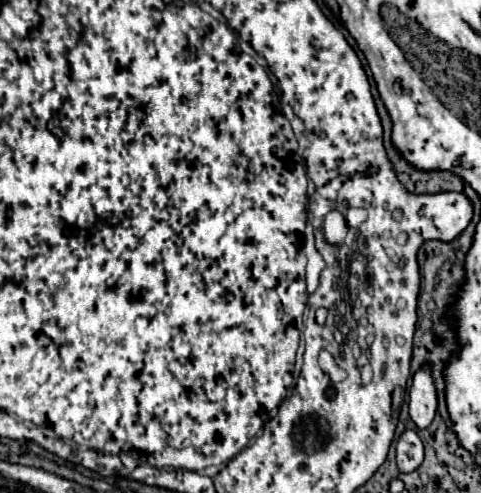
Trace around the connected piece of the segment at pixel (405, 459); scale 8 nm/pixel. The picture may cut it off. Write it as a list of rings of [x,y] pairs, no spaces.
[[[405,429],[397,443],[397,465],[401,473],[415,471],[423,461],[423,443],[413,429]]]

